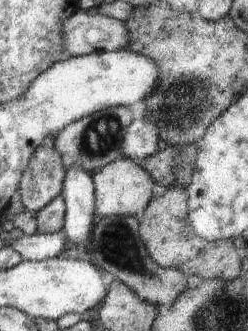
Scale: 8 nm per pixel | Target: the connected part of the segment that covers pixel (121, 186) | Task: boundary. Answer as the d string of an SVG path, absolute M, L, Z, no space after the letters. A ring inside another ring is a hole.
M123 157L100 168L92 174L96 192L97 218L115 215L128 217L142 216L153 198L160 191L155 185L153 176L145 168L137 165L133 159Z

